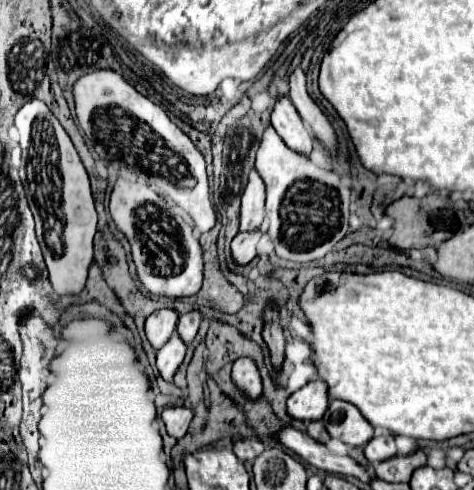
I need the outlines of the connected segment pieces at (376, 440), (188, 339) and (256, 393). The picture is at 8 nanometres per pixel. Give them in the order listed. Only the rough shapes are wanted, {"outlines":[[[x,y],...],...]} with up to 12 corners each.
{"outlines":[[[392,435],[372,437],[364,455],[378,463],[396,455]],[[198,311],[180,315],[176,331],[186,345],[194,341],[200,317]],[[252,359],[232,365],[232,381],[248,401],[262,395],[262,379]]]}

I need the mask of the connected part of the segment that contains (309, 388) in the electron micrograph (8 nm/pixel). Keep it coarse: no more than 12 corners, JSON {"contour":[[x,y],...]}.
{"contour":[[318,379],[288,397],[292,419],[322,419],[328,393]]}

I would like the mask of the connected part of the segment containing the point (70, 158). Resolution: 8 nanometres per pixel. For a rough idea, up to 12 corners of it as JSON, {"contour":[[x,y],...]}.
{"contour":[[40,99],[14,125],[50,283],[80,295],[96,209],[70,137]]}

